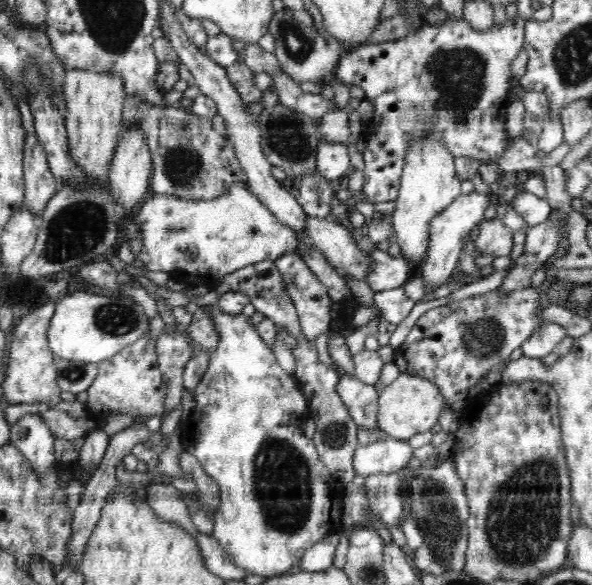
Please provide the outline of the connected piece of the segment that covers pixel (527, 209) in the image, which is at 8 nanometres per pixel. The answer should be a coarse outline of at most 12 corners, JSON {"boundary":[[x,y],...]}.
{"boundary":[[525,177],[517,179],[512,207],[528,225],[546,221],[554,209],[524,190]]}

